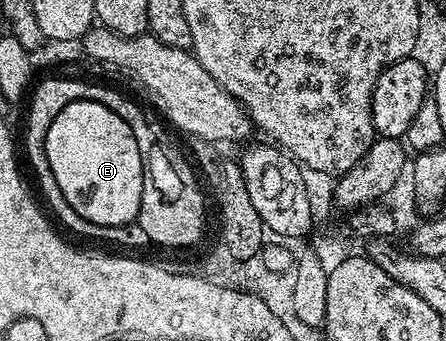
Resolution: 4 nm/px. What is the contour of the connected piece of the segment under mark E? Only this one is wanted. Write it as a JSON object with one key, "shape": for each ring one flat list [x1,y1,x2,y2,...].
{"shape":[[79,99,66,105,66,109,54,117,46,133,44,148,54,181,58,181,58,189,62,189,62,197,66,197,74,213,94,225,102,226,121,226,133,222,139,216,144,188,144,162,130,125,126,125,126,121,118,117,112,108,95,99]]}

